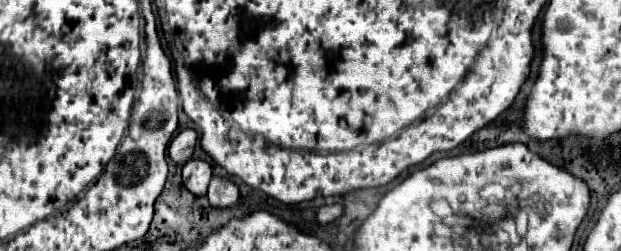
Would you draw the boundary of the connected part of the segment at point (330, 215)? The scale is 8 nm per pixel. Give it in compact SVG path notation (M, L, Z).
M325 205L317 211L317 221L319 223L331 223L343 215L343 205Z

